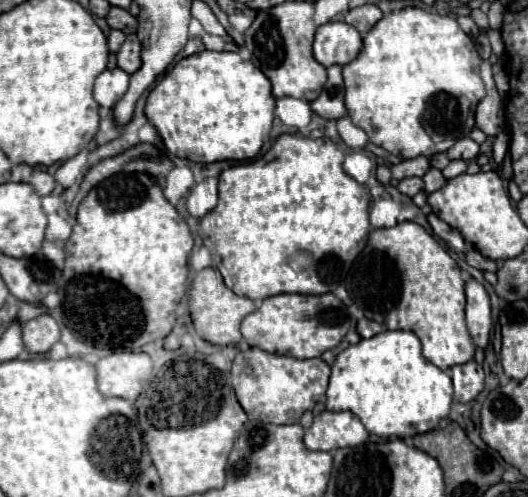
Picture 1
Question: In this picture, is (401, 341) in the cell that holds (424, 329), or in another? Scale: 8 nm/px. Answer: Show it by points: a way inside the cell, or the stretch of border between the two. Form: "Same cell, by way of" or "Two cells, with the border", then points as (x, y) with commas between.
Two cells, with the border (385, 329), (414, 332), (420, 339), (424, 358), (432, 362), (440, 370), (450, 372)

